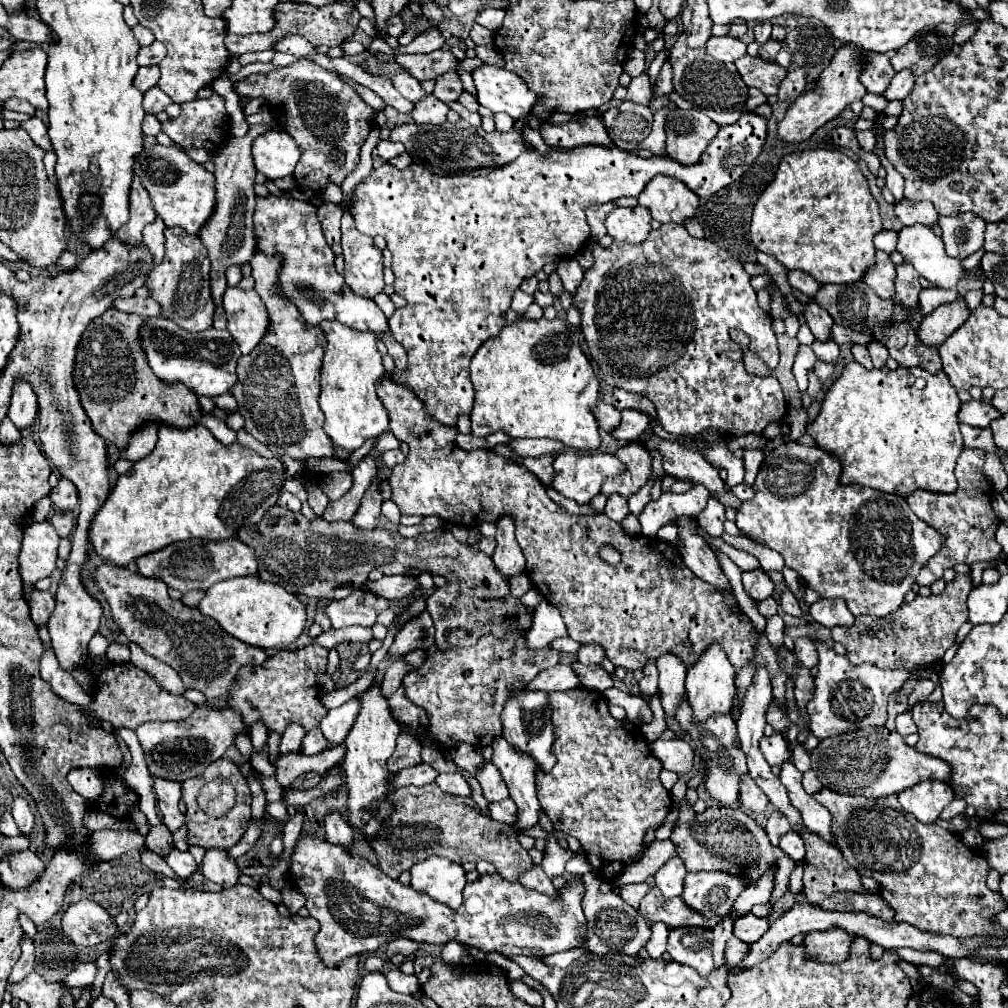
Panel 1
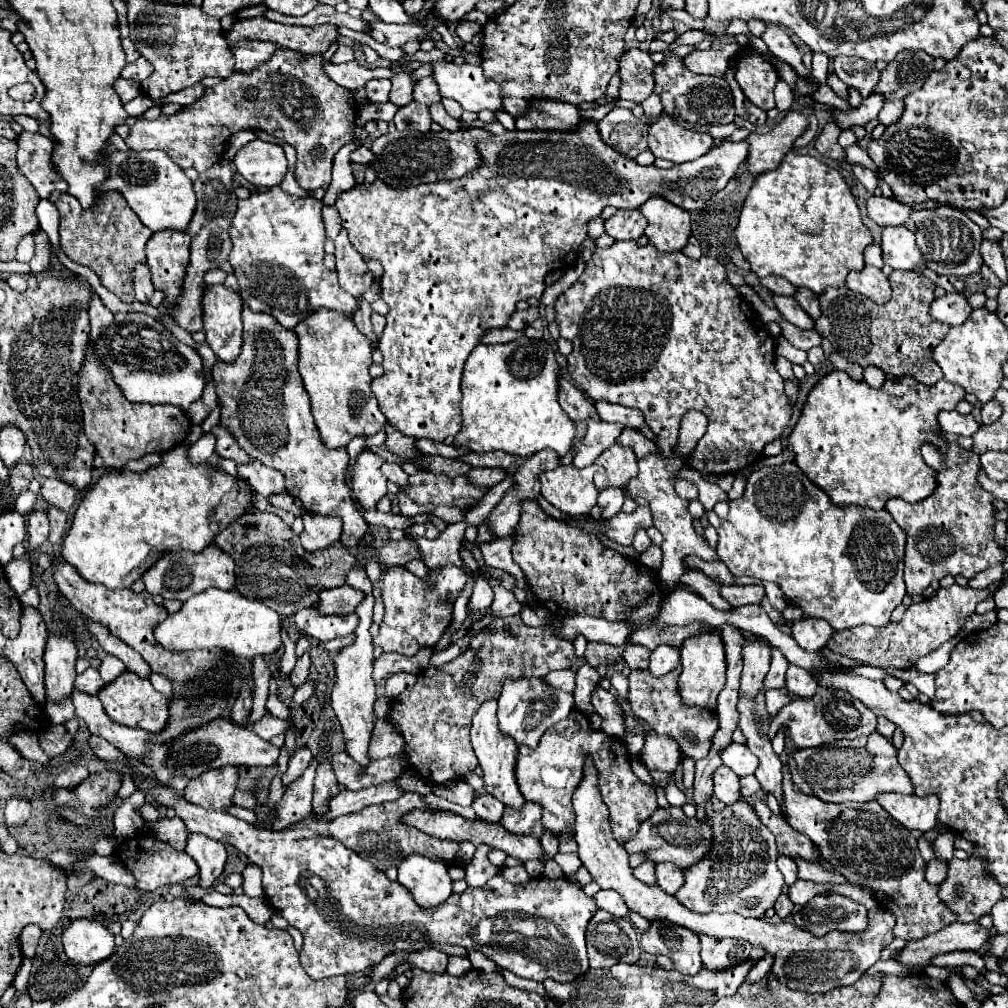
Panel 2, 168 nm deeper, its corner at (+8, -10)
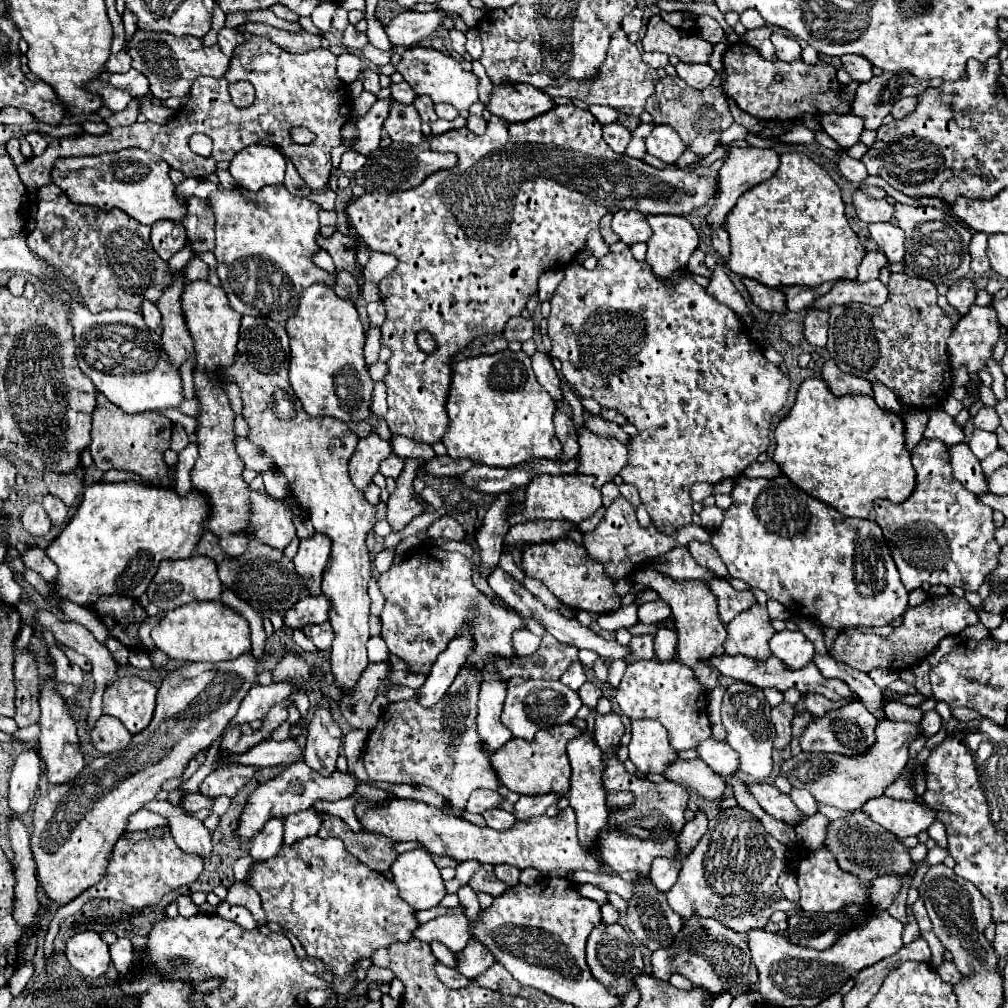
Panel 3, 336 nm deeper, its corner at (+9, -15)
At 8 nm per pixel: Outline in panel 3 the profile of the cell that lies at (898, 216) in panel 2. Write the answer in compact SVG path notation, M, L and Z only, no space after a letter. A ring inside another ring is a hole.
M863 190L853 192L853 206L859 220L871 224L871 222L889 222L893 218L895 208L887 200L875 200L867 196Z

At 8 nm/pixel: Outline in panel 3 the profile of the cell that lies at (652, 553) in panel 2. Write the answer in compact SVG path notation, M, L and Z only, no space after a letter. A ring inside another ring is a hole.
M619 496L617 500L611 502L611 506L607 508L605 518L599 522L599 526L593 532L585 532L583 534L583 548L587 558L599 562L605 568L605 574L613 580L621 580L631 576L637 568L647 562L653 560L657 556L667 554L669 550L673 550L675 546L683 546L689 544L691 540L699 540L699 542L709 542L711 536L705 528L697 526L697 524L687 524L685 528L679 528L677 532L673 532L673 536L665 536L661 532L657 532L657 526L649 524L647 528L643 528L637 522L635 516L635 508L629 504L629 500L625 500L623 496Z

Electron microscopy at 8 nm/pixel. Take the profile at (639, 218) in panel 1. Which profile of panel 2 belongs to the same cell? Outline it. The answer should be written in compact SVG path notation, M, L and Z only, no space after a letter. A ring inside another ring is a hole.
M638 209L618 211L614 217L606 219L604 229L614 241L628 241L628 239L638 241L646 229L646 217Z

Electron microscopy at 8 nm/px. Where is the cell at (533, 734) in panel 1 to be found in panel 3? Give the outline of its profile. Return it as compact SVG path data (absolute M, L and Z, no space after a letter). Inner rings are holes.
M513 676L509 680L505 708L501 714L501 722L513 732L515 738L523 738L527 742L533 740L535 732L541 728L549 728L557 722L569 722L575 718L577 710L583 706L577 692L561 684L559 680L525 680L521 676Z

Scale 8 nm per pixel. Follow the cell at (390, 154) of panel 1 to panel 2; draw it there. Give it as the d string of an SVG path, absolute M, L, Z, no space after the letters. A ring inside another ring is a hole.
M358 147L352 155L350 155L350 159L354 161L354 163L360 163L360 165L370 165L372 161L374 161L374 153L368 149L368 147Z

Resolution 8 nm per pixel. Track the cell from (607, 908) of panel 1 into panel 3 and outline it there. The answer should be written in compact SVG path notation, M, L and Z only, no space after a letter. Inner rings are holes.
M601 922L589 934L587 964L591 968L591 974L601 984L611 988L617 996L623 996L625 992L629 992L629 980L633 980L633 976L639 976L643 972L643 954L639 950L639 946L635 946L631 934L621 924L611 924L609 926L609 924Z

